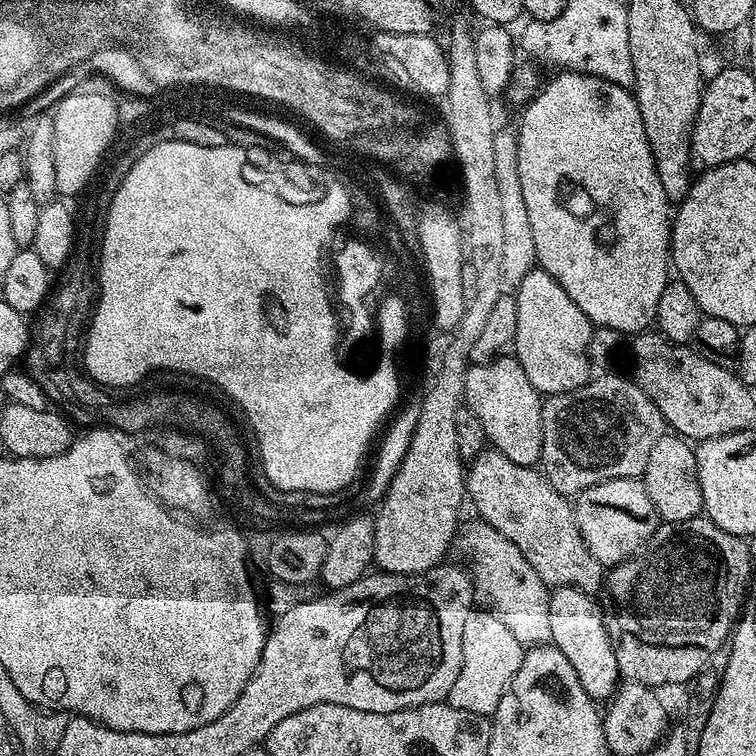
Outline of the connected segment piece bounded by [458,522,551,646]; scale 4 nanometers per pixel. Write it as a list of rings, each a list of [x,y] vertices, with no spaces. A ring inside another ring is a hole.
[[[483,522],[472,524],[463,532],[464,529],[459,533],[458,544],[460,540],[461,550],[472,559],[470,575],[475,603],[483,611],[494,614],[494,618],[498,618],[498,622],[506,622],[510,634],[514,634],[514,638],[518,638],[520,644],[531,646],[549,643],[551,641],[549,621],[550,589],[547,584],[542,582],[542,578],[538,578],[534,566],[530,566],[530,562],[526,562],[522,550],[518,550],[518,546],[514,546],[514,542],[510,542],[510,538],[506,538],[501,532],[494,530],[490,525]]]

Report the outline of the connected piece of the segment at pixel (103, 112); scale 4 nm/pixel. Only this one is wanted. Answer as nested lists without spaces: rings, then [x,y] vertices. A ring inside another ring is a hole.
[[[84,84],[77,92],[70,93],[53,109],[54,120],[54,166],[57,174],[57,193],[64,196],[76,189],[85,191],[92,171],[100,164],[104,152],[100,148],[113,147],[111,139],[112,127],[121,119],[117,106],[117,97],[111,96],[113,85]]]

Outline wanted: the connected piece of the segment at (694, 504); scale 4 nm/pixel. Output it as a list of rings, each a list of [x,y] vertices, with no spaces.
[[[666,434],[658,438],[658,442],[654,442],[654,450],[650,450],[650,459],[646,461],[642,483],[657,517],[663,523],[686,522],[701,515],[704,503],[702,486],[698,482],[696,453],[693,445],[685,437]]]

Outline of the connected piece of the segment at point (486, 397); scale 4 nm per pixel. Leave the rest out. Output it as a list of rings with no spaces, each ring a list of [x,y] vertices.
[[[501,354],[489,364],[472,364],[464,375],[466,408],[476,415],[484,436],[495,451],[501,452],[510,462],[527,468],[539,465],[542,454],[542,396],[526,376],[526,370],[516,361],[515,355]]]

